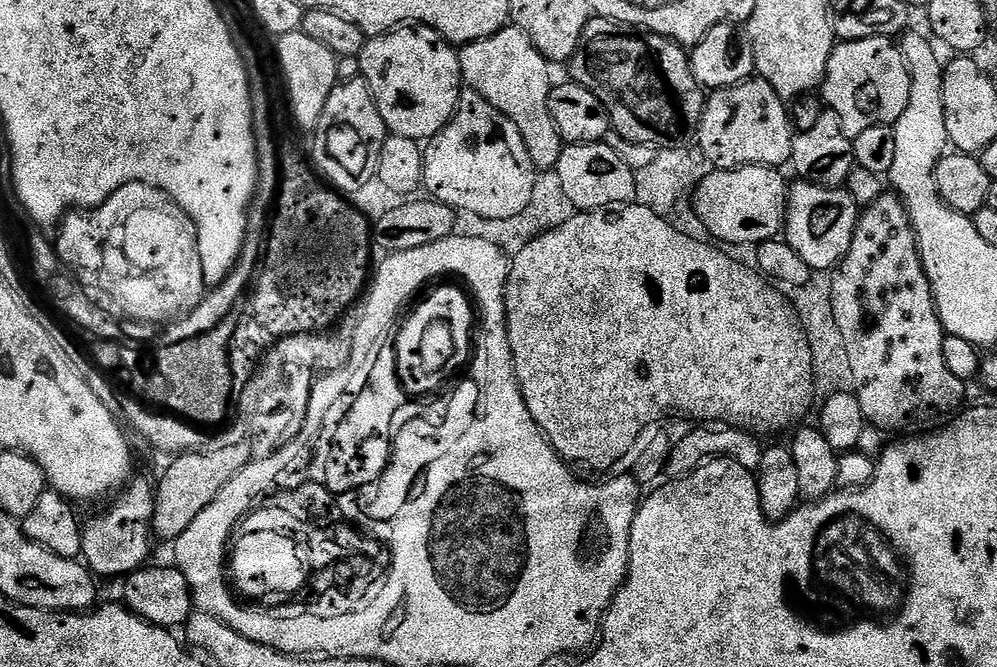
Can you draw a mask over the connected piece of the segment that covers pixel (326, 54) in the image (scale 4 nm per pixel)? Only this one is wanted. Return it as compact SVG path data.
M302 31L291 32L275 41L276 52L280 55L280 68L284 71L284 84L288 87L288 100L292 103L292 116L300 128L315 130L322 118L322 110L326 106L326 98L338 83L336 79L336 61L338 57L326 46L314 42L314 38L306 38Z

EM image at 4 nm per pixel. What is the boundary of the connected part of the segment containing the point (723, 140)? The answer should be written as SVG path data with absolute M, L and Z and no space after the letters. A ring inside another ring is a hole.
M753 78L744 80L729 88L715 89L705 99L700 125L696 127L695 139L700 140L700 148L704 151L703 159L716 170L745 168L751 164L763 164L765 168L779 169L780 164L787 165L792 158L792 137L794 127L788 117L789 105L770 86L770 82Z

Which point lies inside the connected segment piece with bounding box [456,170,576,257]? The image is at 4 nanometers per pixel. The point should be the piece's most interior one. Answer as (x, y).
(549, 207)

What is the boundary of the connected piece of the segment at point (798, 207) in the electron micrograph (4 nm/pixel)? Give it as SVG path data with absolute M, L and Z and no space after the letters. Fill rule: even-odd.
M807 182L793 183L788 190L783 239L810 266L813 273L828 274L846 258L862 209L844 188L823 188Z

